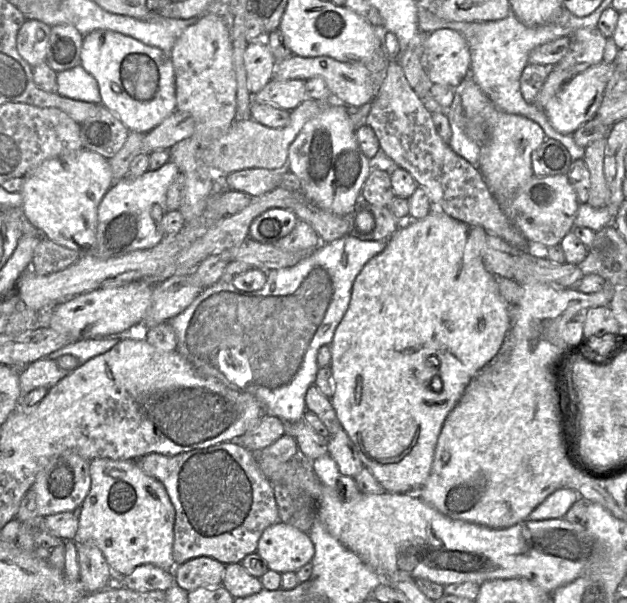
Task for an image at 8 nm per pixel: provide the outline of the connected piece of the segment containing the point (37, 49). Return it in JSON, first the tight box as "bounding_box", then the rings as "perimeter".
{"bounding_box":[16,19,51,67],"perimeter":[[[27,19],[20,27],[16,47],[20,56],[35,67],[46,62],[51,27],[40,20]]]}

